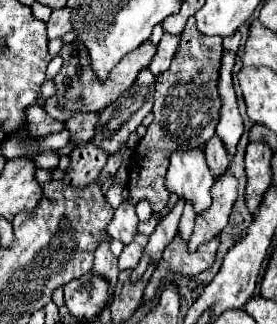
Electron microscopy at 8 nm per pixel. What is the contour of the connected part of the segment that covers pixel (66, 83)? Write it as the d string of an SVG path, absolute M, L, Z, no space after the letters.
M81 41L65 43L63 49L61 49L61 57L65 61L63 61L61 71L55 75L57 93L51 99L47 99L47 103L45 103L47 113L51 117L59 119L59 121L67 121L75 111L101 111L101 109L105 109L109 103L113 103L121 93L125 93L133 85L139 71L143 67L147 67L147 63L151 63L155 51L157 51L157 47L151 41L141 43L135 51L131 51L131 55L125 55L115 65L111 75L103 83L99 83L99 79L95 79L95 71L91 71L91 61L89 61L89 55L87 55L87 47Z

